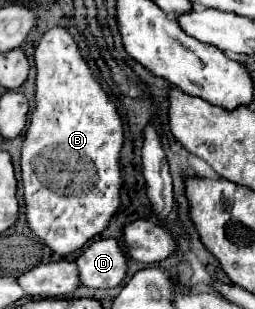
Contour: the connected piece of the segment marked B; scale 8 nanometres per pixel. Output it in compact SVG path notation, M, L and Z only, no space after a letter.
M49 29L41 37L35 47L35 69L35 109L29 117L21 149L25 221L41 243L65 257L67 253L81 251L93 235L101 233L121 205L119 189L123 181L119 173L119 151L123 145L123 123L115 105L91 75L77 43L65 29Z

